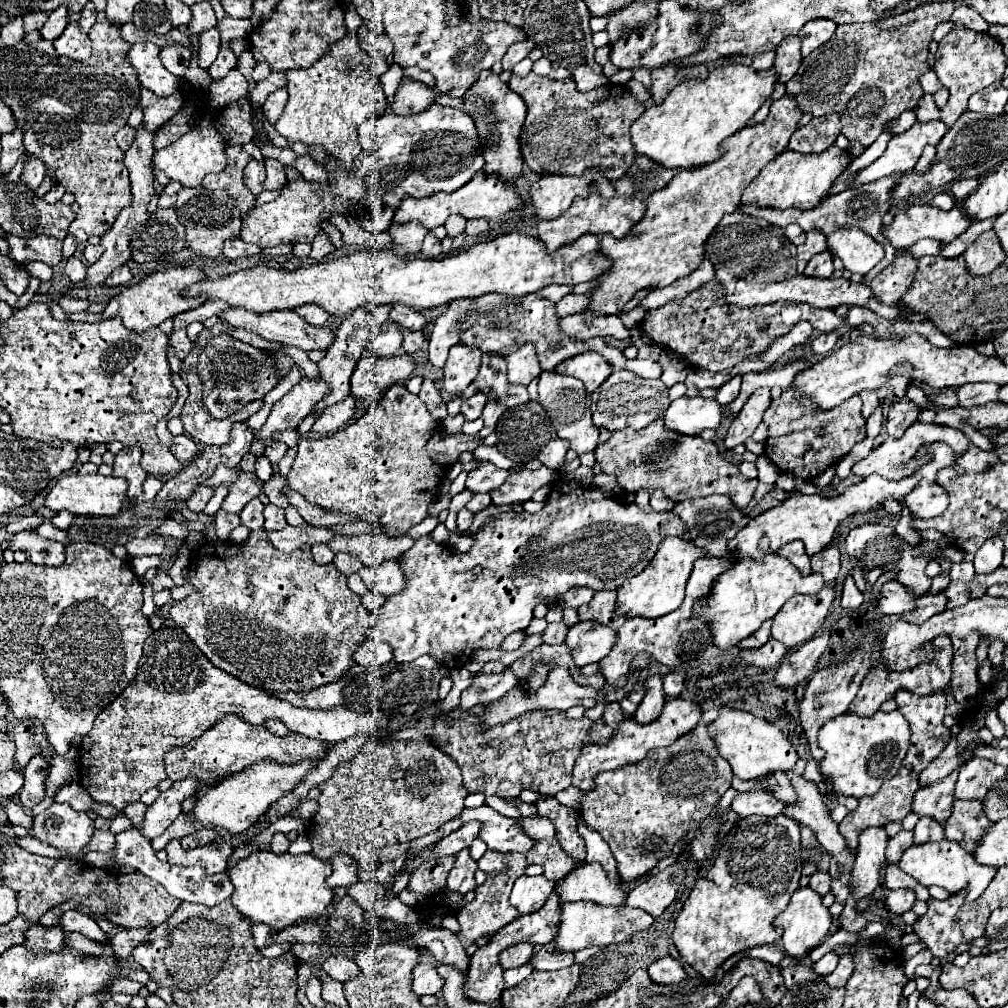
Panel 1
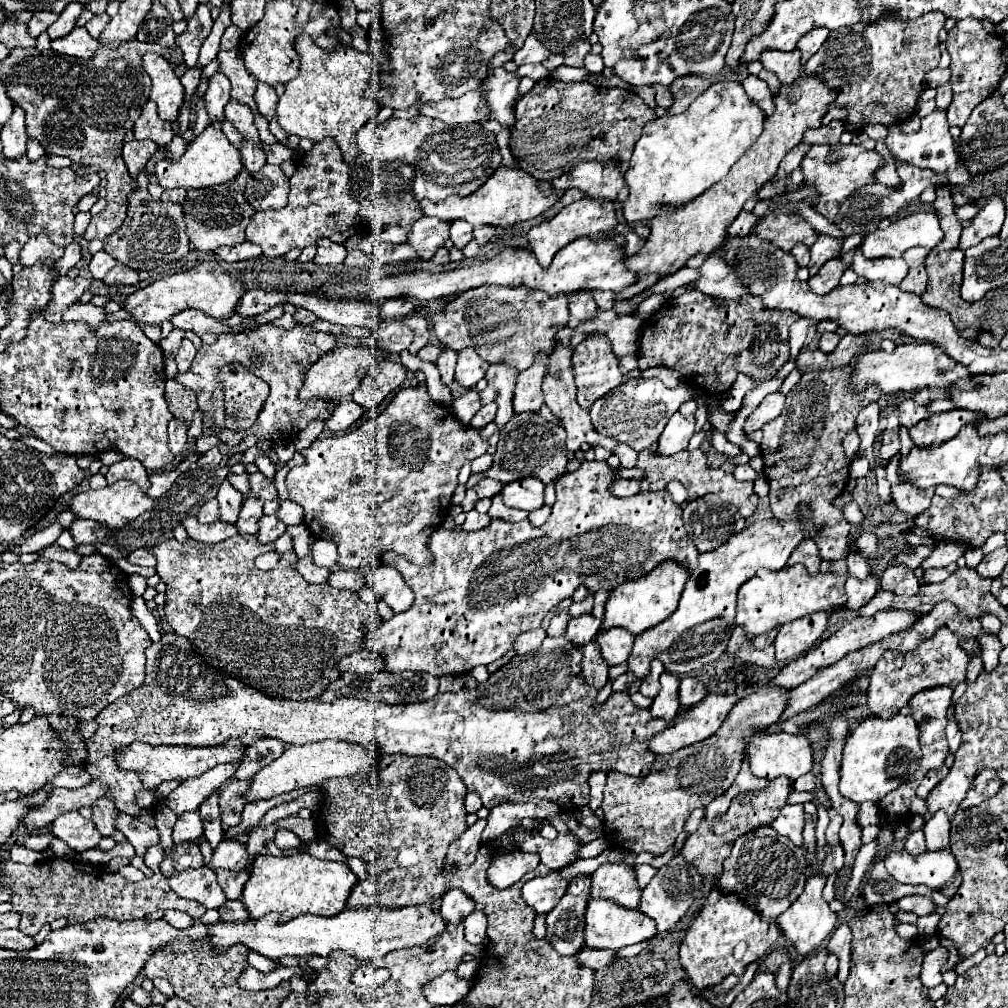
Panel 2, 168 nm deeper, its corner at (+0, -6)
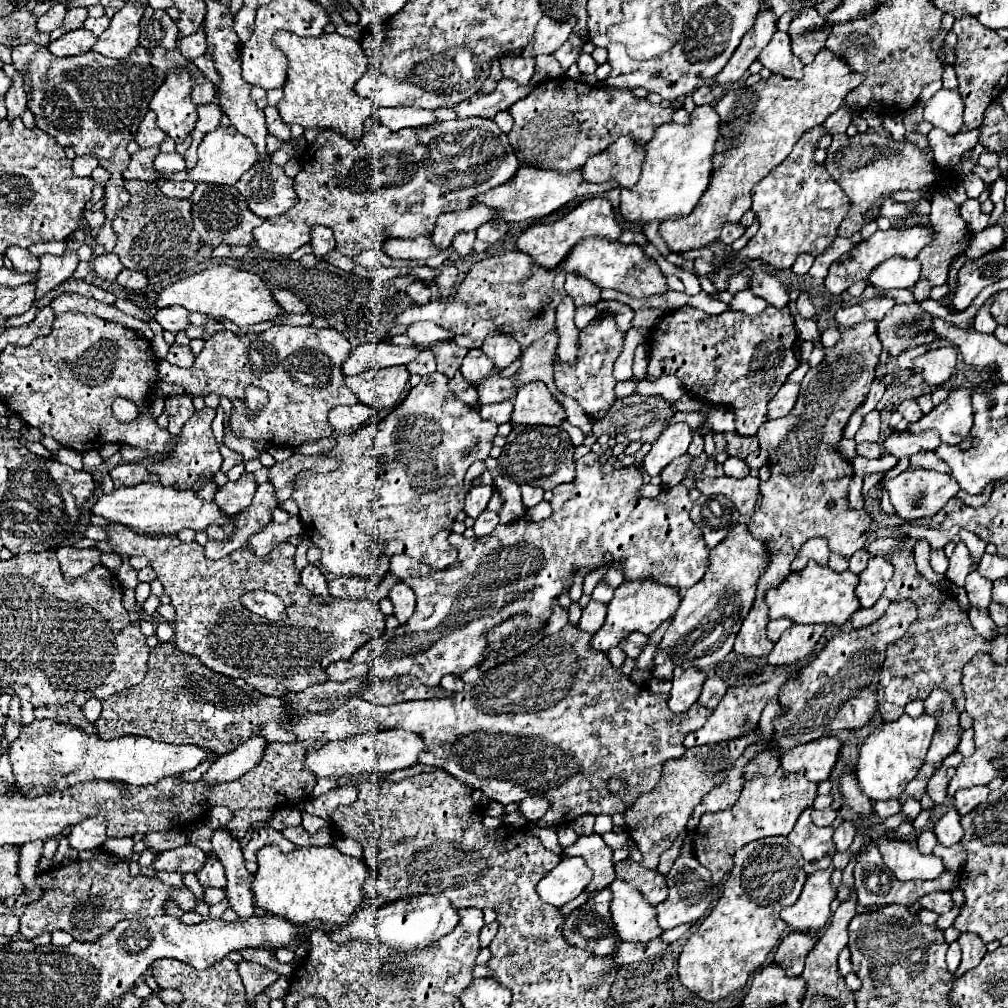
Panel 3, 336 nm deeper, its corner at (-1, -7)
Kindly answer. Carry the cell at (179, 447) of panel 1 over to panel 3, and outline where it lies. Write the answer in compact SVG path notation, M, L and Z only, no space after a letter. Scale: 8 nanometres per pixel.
M178 394L178 396L170 396L166 398L166 408L170 410L170 434L174 438L180 436L182 426L194 416L194 406L192 406L192 396L188 394Z

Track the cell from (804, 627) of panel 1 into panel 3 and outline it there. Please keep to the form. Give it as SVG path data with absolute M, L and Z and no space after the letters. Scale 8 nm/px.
M794 624L786 632L782 632L780 640L774 644L774 650L768 656L768 662L782 666L806 658L816 648L816 642L820 640L824 630L824 624Z

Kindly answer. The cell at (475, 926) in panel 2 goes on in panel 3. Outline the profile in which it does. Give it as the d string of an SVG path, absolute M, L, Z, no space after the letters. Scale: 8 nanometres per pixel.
M490 922L490 924L484 924L484 928L480 930L480 946L482 946L482 948L486 948L486 946L490 944L492 936L496 934L496 930L498 930L498 924L496 924L496 922Z

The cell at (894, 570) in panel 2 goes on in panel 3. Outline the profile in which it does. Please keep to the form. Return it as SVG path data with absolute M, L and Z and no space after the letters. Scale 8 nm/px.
M900 548L890 556L894 566L894 576L886 584L884 596L888 600L912 600L918 606L920 620L912 624L908 634L888 646L886 662L880 672L878 682L878 712L884 722L898 720L904 714L904 706L910 700L924 700L934 688L948 690L952 694L958 712L964 712L964 692L962 692L962 668L976 654L988 650L988 642L976 636L972 624L968 624L968 616L960 612L952 594L942 592L932 586L914 564L914 556L910 548Z

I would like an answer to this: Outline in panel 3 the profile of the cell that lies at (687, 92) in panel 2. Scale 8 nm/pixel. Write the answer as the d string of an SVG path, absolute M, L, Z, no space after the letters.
M700 86L700 88L694 90L692 100L694 100L696 106L702 106L702 104L710 104L714 100L714 96L712 96L712 92L710 92L708 86Z

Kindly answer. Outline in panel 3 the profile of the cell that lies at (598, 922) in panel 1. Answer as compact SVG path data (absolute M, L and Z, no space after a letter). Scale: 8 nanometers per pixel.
M614 880L610 890L610 914L620 942L650 942L662 934L662 928L656 922L656 908L644 904L644 898L636 888L622 880Z

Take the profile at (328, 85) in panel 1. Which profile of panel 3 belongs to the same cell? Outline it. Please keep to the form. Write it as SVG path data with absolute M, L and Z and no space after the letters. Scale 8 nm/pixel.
M280 30L274 44L288 56L288 78L284 98L276 104L284 124L300 124L304 128L336 130L346 140L358 144L364 134L364 120L374 114L374 104L354 92L356 80L368 68L368 56L354 38L340 34L322 34L318 38L302 38Z

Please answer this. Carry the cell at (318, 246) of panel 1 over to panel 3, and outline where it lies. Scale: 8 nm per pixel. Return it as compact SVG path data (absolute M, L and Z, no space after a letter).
M316 226L316 228L312 228L312 240L310 240L310 246L312 246L316 258L326 258L326 256L336 248L332 230L326 228L326 226Z

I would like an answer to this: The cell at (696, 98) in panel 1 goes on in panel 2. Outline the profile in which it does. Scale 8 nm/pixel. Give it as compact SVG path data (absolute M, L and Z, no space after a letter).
M713 83L699 95L685 113L669 119L657 117L643 127L641 139L635 143L625 179L629 197L623 203L627 223L649 221L657 215L673 215L677 207L699 197L713 183L721 181L733 163L755 143L763 131L765 113L747 97L741 83Z

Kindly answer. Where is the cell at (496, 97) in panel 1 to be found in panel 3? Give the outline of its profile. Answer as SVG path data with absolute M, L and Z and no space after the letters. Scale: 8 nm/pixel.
M500 58L500 66L502 66L502 74L510 80L516 80L518 84L528 84L530 78L534 76L534 58Z

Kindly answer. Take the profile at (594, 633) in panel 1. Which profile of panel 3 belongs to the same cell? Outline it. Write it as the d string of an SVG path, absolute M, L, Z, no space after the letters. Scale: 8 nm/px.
M630 632L620 644L618 644L618 648L628 656L628 658L638 658L638 654L640 654L640 650L642 650L642 646L646 644L646 636L644 634L640 634L640 632Z

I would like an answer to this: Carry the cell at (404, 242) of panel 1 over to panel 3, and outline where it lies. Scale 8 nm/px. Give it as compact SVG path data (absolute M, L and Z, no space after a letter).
M472 206L460 212L446 212L438 218L430 240L440 248L448 248L452 244L452 238L456 232L468 232L476 230L480 224L488 222L494 218L494 212L488 212L486 206Z

